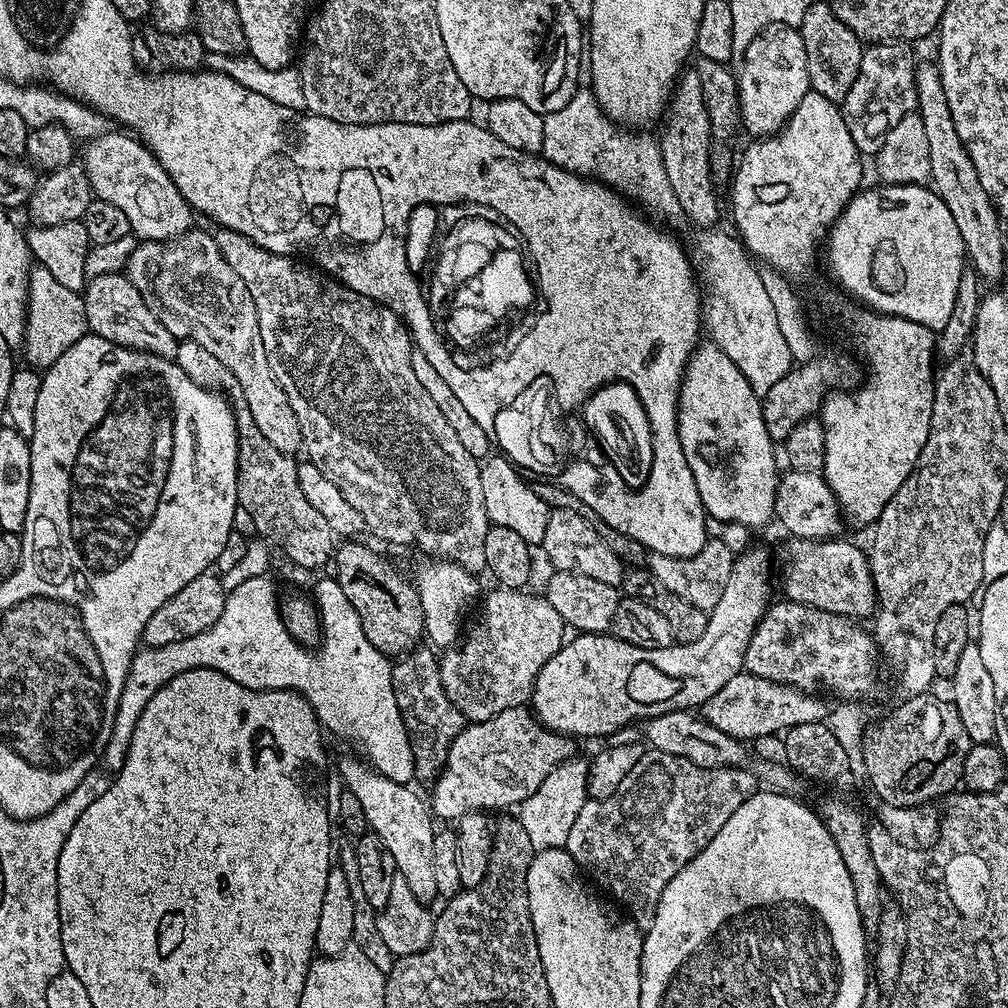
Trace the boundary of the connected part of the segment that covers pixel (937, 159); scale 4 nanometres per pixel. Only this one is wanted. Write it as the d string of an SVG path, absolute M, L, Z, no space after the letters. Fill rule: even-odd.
M935 63L915 65L916 102L922 118L922 127L926 130L926 142L930 144L930 187L933 192L946 202L954 222L958 226L958 234L962 234L962 242L971 267L976 269L981 281L996 280L1000 282L1004 276L1004 240L1000 237L1002 221L999 212L992 205L990 194L982 190L982 182L978 179L978 170L974 170L974 162L970 162L970 154L966 154L966 146L962 146L962 138L958 138L958 130L954 130L954 118L950 118L950 106L946 103L946 90L942 86L939 67Z

